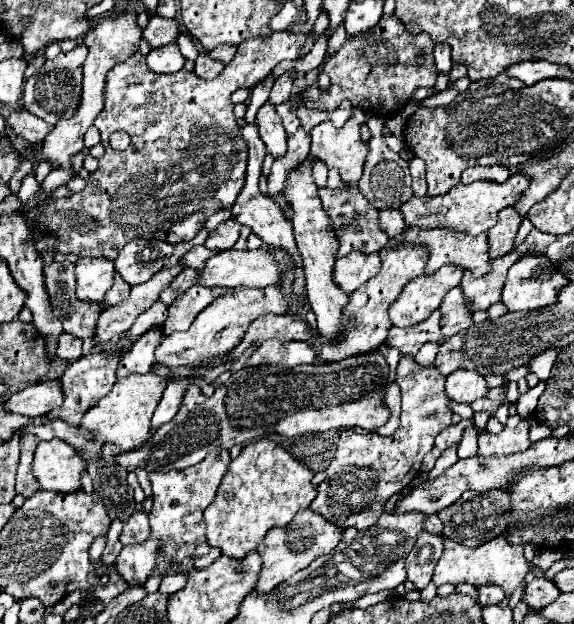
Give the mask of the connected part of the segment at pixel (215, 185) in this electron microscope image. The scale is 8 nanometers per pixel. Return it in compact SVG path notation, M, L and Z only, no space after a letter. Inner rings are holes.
M283 30L271 32L265 40L245 40L245 44L239 44L235 58L215 80L203 80L195 72L187 70L179 70L169 76L155 74L147 68L145 56L139 52L117 64L107 74L105 108L95 118L95 126L101 132L101 144L105 146L99 168L87 178L85 190L67 198L49 196L37 202L29 212L23 212L29 228L33 228L33 216L37 216L37 208L45 204L37 220L41 220L41 228L53 232L53 236L59 238L55 252L75 254L79 258L103 256L107 260L115 260L119 250L137 236L157 238L169 244L189 242L193 236L197 236L211 214L233 206L237 192L241 192L241 186L245 184L247 144L233 114L231 94L239 88L257 86L257 82L265 80L279 62L295 60L307 36L309 34L291 34ZM115 130L123 130L131 136L131 144L125 152L115 152L109 146L109 136Z

